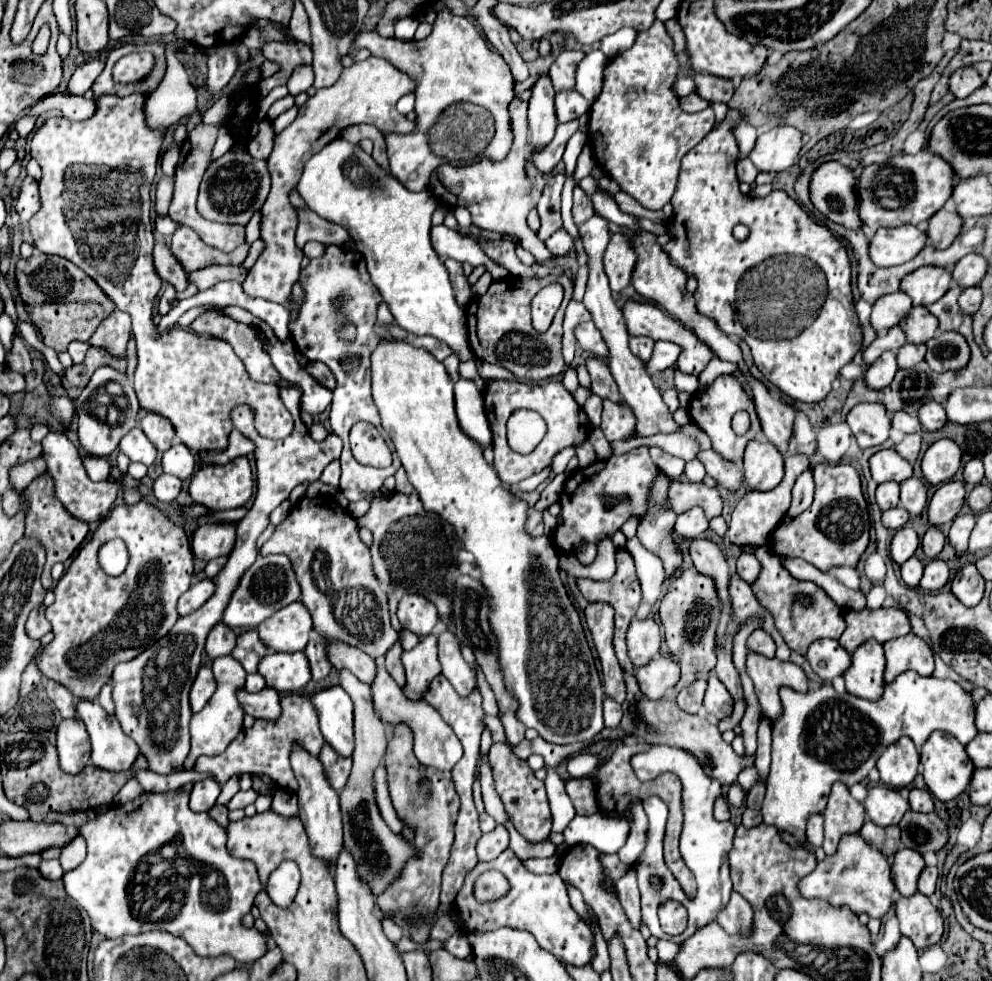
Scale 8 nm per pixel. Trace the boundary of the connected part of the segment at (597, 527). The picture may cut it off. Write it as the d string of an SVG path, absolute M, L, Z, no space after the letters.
M640 447L626 455L612 457L606 461L596 461L586 469L576 469L560 493L560 525L554 531L554 543L560 553L572 553L574 549L610 537L622 529L622 525L630 517L644 519L650 511L648 497L652 491L652 483L660 477L660 469L652 463L648 449Z

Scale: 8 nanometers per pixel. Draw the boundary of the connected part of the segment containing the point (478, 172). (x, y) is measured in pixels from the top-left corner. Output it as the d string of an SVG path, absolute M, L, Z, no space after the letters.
M514 99L508 107L510 113L510 127L512 127L512 147L502 161L494 161L490 157L480 159L478 163L466 165L466 167L452 167L448 163L436 167L430 181L430 193L434 191L434 197L440 203L448 203L450 207L466 207L472 213L472 223L480 229L498 231L498 233L510 233L520 239L520 245L530 251L538 263L550 261L554 255L548 251L548 247L536 237L536 233L528 227L526 215L530 209L534 209L532 201L532 183L526 177L526 157L528 157L528 123L526 123L526 111L528 103Z

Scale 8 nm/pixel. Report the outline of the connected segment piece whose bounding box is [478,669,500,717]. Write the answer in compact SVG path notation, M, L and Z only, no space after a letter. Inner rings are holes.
M478 669L478 681L480 681L480 691L482 691L482 697L484 697L484 713L486 713L486 715L496 715L496 717L500 717L500 711L498 711L496 697L494 697L492 689L488 687L486 679L482 677L480 669Z

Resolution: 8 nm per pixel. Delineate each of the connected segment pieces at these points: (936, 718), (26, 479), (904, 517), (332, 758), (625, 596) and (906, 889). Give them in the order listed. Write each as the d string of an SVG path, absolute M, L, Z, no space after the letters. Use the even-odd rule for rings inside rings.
M904 671L892 683L884 683L884 693L876 701L868 701L848 691L838 693L832 685L824 683L820 687L810 687L806 693L792 691L790 687L780 687L780 701L782 701L782 715L772 721L772 767L768 775L768 791L762 805L762 817L766 825L774 825L788 833L794 833L796 839L804 841L806 819L812 813L820 813L826 807L828 791L834 781L842 781L844 785L852 787L860 783L870 769L874 769L882 751L900 737L910 737L920 749L928 735L936 729L954 735L962 745L970 743L976 737L974 725L974 701L970 693L966 693L958 683L950 679L936 679L936 677L922 677L916 671Z
M38 459L38 461L32 461L32 463L24 463L24 465L16 465L10 473L10 479L16 487L20 485L28 485L32 481L34 475L38 473L44 473L46 471L46 461L44 459Z
M896 507L896 509L888 509L882 513L882 525L886 529L900 529L906 521L908 521L908 511L904 511L902 507Z
M328 743L322 745L318 757L320 757L322 765L324 765L324 771L326 771L328 781L332 783L332 787L334 787L336 791L340 791L340 789L346 785L348 777L350 777L352 759L338 755L338 753L332 749L332 745L328 745Z
M616 551L616 565L618 565L618 571L616 575L610 579L610 581L594 581L594 579L578 579L578 587L582 591L582 595L590 601L590 603L608 603L610 607L614 607L616 611L616 629L614 629L614 649L616 649L616 657L620 661L620 667L624 673L628 675L634 675L634 665L630 663L628 655L626 655L626 643L624 643L624 637L626 637L626 629L632 621L632 617L636 615L636 609L638 609L638 603L642 599L642 591L640 591L640 581L636 577L636 569L634 569L634 559L628 551Z
M900 849L892 859L892 881L900 895L908 897L916 891L916 879L924 869L924 859L918 851Z

